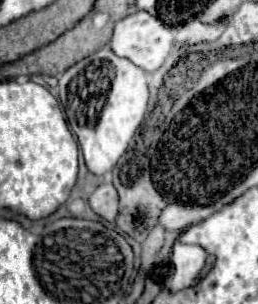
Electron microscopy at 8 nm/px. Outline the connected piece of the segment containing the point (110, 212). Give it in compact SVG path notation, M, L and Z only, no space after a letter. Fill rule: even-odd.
M105 182L91 194L89 204L107 222L113 222L119 212L119 194L111 182Z

